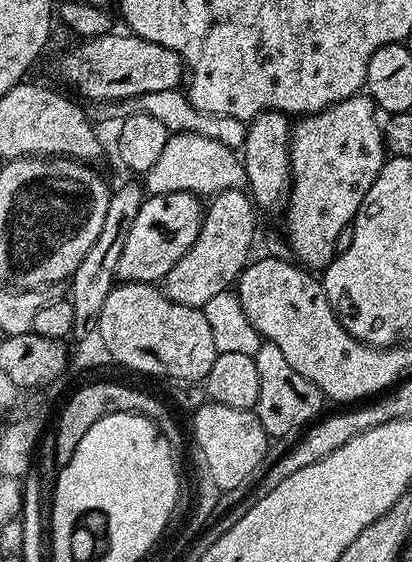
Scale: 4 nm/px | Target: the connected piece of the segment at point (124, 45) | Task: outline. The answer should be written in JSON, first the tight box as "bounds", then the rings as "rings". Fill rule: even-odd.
{"bounds":[61,31,186,103],"rings":[[[110,31],[98,37],[86,37],[61,57],[61,77],[74,85],[89,101],[100,103],[132,102],[155,91],[181,89],[186,76],[178,53],[159,43],[144,41],[128,31]]]}

